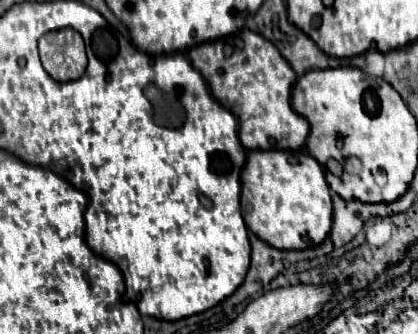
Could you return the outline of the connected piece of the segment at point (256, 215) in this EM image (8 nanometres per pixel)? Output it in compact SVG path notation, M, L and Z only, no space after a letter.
M304 149L300 151L250 151L246 163L240 173L242 183L242 217L248 229L264 239L272 247L280 249L304 249L320 245L332 227L332 199L330 187L324 179L322 165L308 155Z

